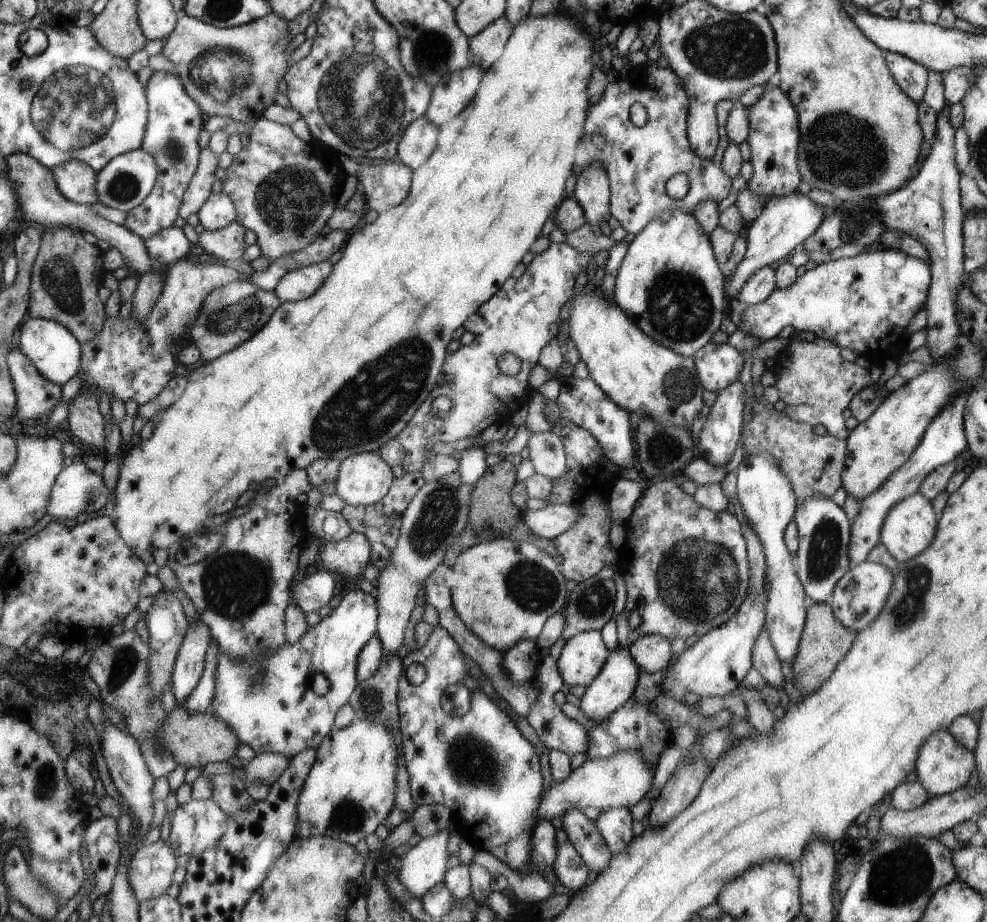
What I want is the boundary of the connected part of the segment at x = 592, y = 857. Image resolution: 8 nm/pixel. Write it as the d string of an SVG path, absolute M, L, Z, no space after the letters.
M576 808L568 810L568 813L564 814L562 817L564 831L566 831L570 842L575 844L576 851L582 856L584 863L587 863L590 870L597 874L607 870L614 854L610 851L610 848L604 841L604 838L602 837L600 830L596 827L595 822L589 820L583 814L582 810Z

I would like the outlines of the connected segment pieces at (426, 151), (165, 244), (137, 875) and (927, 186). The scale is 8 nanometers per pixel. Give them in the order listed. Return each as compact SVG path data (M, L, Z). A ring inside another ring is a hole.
M426 113L419 118L416 118L411 125L407 127L402 140L399 142L399 159L412 170L419 168L432 155L432 152L435 152L438 134L439 127L427 118Z
M169 227L148 239L146 246L149 254L165 269L178 259L187 257L191 244L183 228Z
M160 839L138 848L129 863L129 882L139 902L167 892L173 884L174 872L179 868L177 857L168 841Z
M946 102L946 106L938 115L936 136L931 142L931 154L928 154L926 160L923 160L922 164L918 166L918 172L903 188L892 193L886 193L875 200L875 209L883 218L884 225L888 229L897 229L914 236L915 241L919 241L928 250L931 258L931 289L925 306L928 312L926 346L928 346L934 361L942 361L944 357L947 357L950 353L955 353L955 350L959 348L958 339L962 335L962 330L957 320L958 294L966 279L963 269L962 235L965 215L959 187L962 174L958 171L954 161L955 129L952 128L949 121L950 106Z

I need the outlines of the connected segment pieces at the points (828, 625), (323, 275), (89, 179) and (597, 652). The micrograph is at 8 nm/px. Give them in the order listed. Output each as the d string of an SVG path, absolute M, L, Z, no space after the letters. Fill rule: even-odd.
M809 602L799 653L792 663L796 676L796 680L792 682L803 696L816 693L831 678L839 663L850 653L857 637L858 633L835 618L829 602Z
M323 261L288 272L276 286L276 295L284 301L308 298L318 290L322 280L328 278L330 268L332 268L331 262Z
M73 159L55 167L54 173L62 193L79 204L98 204L103 199L99 194L101 172L85 161Z
M583 631L568 639L558 666L563 681L586 689L599 677L611 657L600 631Z

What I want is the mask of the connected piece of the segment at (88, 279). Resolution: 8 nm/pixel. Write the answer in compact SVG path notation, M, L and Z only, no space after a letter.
M66 225L48 228L34 268L29 316L58 322L66 326L80 343L89 342L101 334L108 310L111 310L100 298L102 274L108 272L105 252L84 231Z

